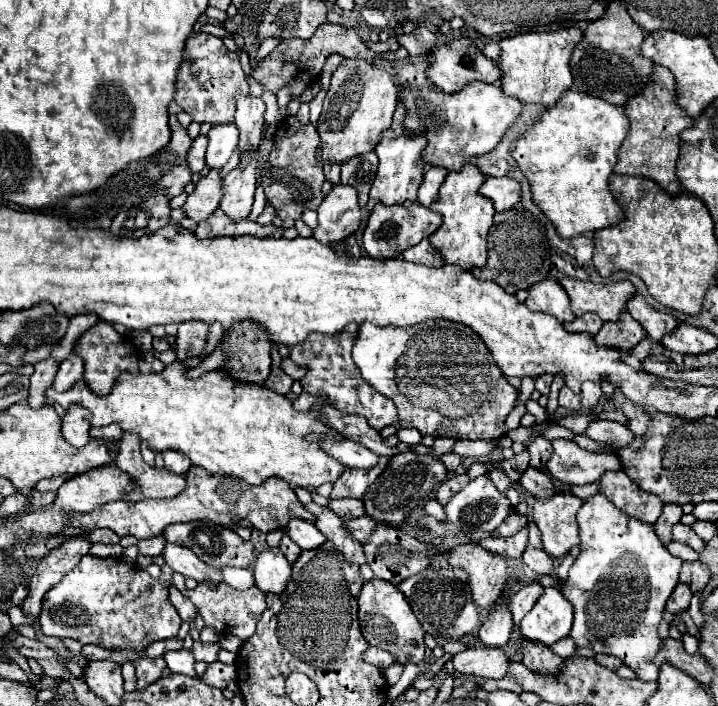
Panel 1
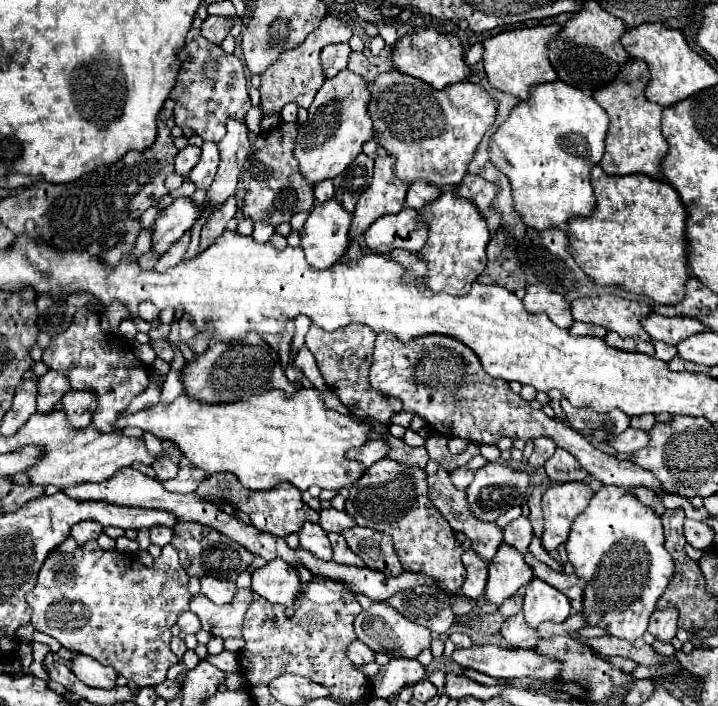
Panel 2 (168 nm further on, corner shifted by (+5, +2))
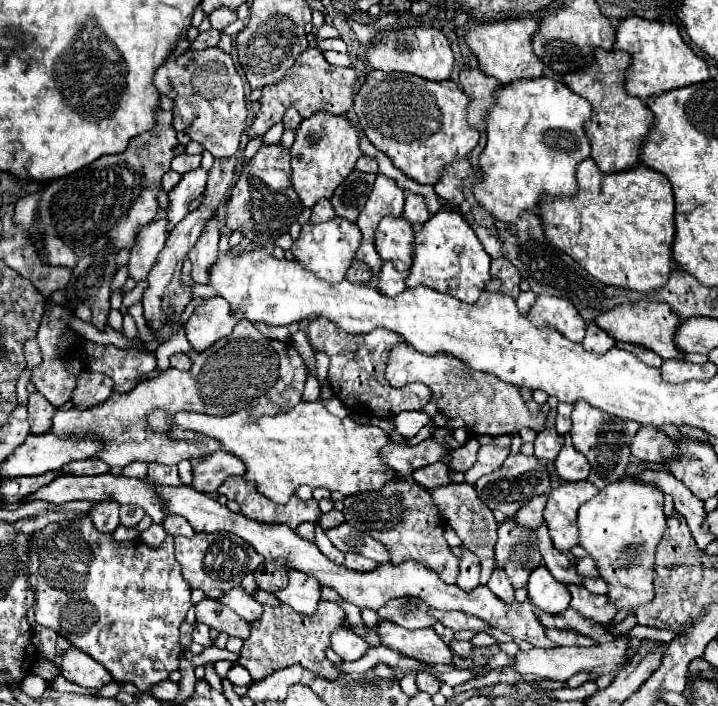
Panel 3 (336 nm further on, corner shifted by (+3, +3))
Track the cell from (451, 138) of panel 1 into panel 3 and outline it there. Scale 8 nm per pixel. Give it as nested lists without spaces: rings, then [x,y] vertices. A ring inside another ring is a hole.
[[[369,71],[361,91],[357,93],[357,97],[353,97],[353,111],[367,139],[379,151],[389,155],[397,169],[401,169],[407,177],[415,179],[417,183],[435,185],[445,165],[463,159],[479,143],[479,133],[467,125],[467,103],[469,97],[459,87],[455,87],[451,79],[435,83],[417,75]]]

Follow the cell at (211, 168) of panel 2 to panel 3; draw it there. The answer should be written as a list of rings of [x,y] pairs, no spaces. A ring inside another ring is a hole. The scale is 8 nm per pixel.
[[[201,167],[183,175],[181,181],[169,191],[169,209],[167,209],[167,221],[169,221],[169,231],[189,213],[189,205],[203,195],[205,185],[207,185],[209,173],[203,171]]]

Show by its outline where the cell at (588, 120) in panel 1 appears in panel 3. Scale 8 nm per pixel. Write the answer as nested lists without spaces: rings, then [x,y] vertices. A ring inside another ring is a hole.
[[[553,77],[519,79],[501,85],[497,105],[485,117],[487,145],[479,155],[483,181],[471,187],[481,207],[501,221],[517,221],[523,211],[537,209],[543,193],[575,195],[575,169],[591,153],[583,129],[591,113],[589,101],[573,95],[569,87]]]

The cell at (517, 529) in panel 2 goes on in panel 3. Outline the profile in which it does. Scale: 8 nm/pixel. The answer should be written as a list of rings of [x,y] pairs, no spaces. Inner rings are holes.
[[[547,495],[541,497],[533,497],[531,501],[527,501],[519,511],[517,511],[517,521],[519,525],[525,525],[529,529],[539,529],[543,525],[543,509],[547,505]]]

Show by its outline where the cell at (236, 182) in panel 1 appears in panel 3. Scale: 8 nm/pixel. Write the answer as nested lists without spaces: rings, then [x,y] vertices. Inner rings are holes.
[[[211,219],[207,229],[199,237],[197,245],[189,251],[191,261],[191,279],[197,285],[205,285],[205,277],[209,277],[209,265],[217,261],[217,243],[219,243],[219,221]]]

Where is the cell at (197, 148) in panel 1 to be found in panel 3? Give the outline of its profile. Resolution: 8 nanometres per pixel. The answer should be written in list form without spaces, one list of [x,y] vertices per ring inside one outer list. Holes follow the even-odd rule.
[[[183,153],[183,155],[179,155],[179,157],[173,159],[171,169],[177,171],[179,175],[185,175],[185,173],[197,169],[199,163],[201,163],[201,155],[187,155],[187,153]]]

